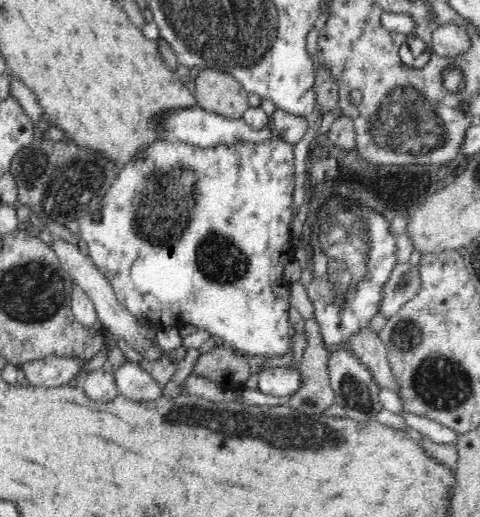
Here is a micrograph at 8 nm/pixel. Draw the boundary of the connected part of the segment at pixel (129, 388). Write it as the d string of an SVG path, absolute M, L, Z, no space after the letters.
M127 361L112 373L117 390L128 399L146 401L162 397L163 386L141 368L141 365Z

